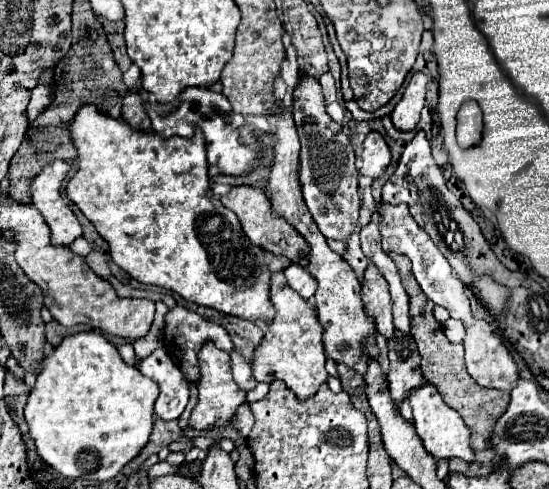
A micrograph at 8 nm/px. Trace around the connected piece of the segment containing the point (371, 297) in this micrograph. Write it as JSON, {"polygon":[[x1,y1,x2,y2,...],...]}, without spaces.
{"polygon":[[369,263,361,279,361,299,367,307,367,313,375,319,375,327,381,335,391,339,395,335,393,317,391,317,391,295,385,277,377,271,375,263]]}

